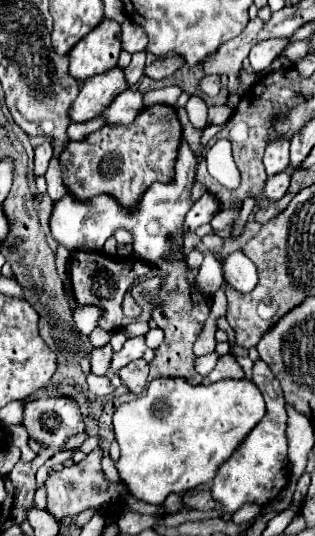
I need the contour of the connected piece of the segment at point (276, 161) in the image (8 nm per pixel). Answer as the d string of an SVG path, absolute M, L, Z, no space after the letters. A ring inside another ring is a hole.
M276 138L264 152L264 168L266 168L266 174L268 176L274 176L278 172L284 172L288 168L288 162L290 162L290 142L284 140L284 138Z

